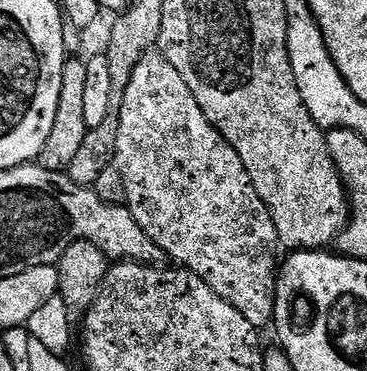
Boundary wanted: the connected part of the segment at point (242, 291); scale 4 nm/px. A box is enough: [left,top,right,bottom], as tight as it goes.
[113,54,281,330]

